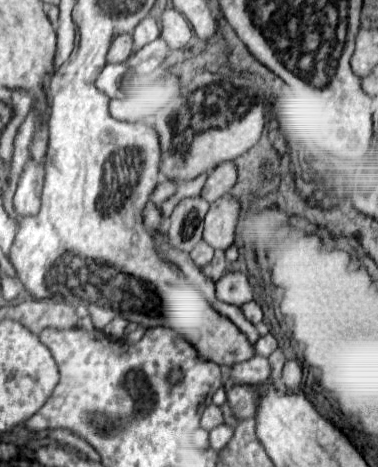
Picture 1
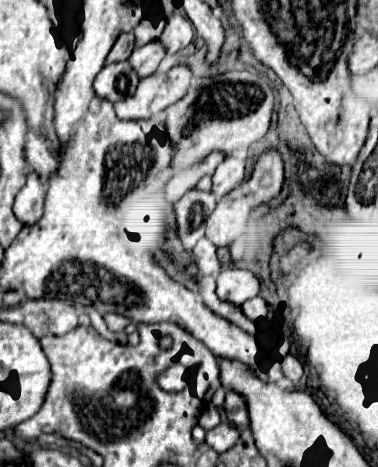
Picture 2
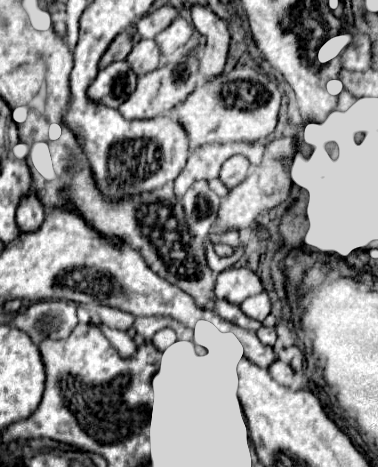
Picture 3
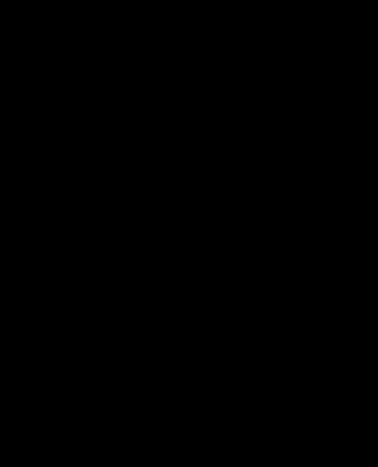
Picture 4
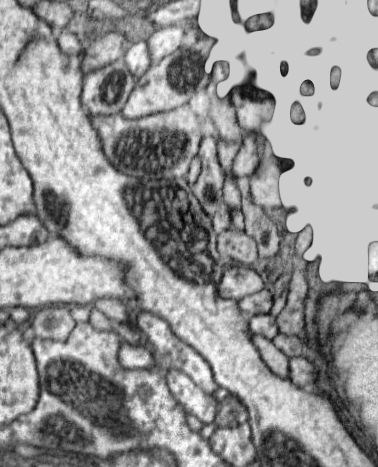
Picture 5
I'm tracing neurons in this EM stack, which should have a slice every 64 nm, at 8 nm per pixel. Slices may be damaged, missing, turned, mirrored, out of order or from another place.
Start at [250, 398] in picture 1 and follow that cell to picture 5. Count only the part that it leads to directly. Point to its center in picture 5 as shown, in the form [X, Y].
[231, 413]

